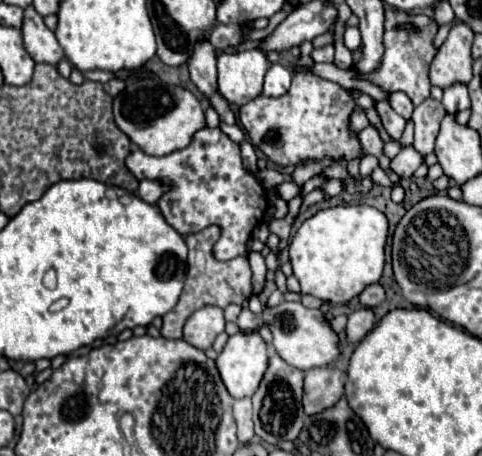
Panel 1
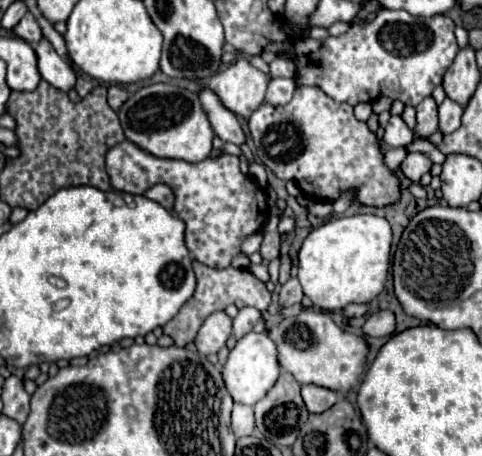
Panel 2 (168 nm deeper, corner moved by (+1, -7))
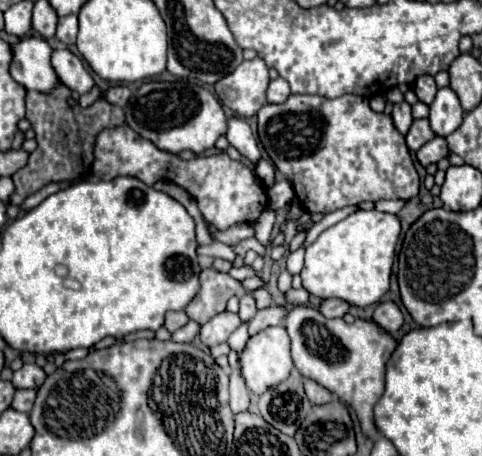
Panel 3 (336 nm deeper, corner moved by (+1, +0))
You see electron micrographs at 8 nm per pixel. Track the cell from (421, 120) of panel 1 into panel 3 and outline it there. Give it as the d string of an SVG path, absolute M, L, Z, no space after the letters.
M430 74L418 76L416 82L414 82L414 86L412 86L412 90L418 96L418 100L424 102L424 104L432 104L432 100L434 100L434 96L438 92L436 82L434 82L434 76L430 76Z

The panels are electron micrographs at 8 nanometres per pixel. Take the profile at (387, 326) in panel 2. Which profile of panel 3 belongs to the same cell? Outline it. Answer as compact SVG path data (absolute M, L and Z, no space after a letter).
M382 302L382 304L378 304L372 318L374 318L374 322L380 324L386 332L396 332L396 330L404 324L402 312L400 312L400 308L398 308L394 302Z

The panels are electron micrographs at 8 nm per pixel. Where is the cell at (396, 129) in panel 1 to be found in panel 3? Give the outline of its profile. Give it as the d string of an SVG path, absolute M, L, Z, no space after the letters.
M400 102L400 104L394 104L394 110L392 110L392 118L394 118L394 124L396 128L406 134L410 124L412 124L412 108L408 102Z

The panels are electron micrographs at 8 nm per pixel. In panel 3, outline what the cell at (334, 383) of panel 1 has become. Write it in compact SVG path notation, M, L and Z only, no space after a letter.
M304 378L304 390L312 404L328 404L332 400L332 394L324 386L320 386L318 382L314 382L310 378Z

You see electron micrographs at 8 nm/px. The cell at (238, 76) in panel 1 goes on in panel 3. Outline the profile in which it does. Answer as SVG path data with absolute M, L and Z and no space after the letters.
M254 58L244 60L234 72L224 76L224 80L216 82L214 88L224 106L242 118L250 118L266 104L268 82L268 66L262 58Z

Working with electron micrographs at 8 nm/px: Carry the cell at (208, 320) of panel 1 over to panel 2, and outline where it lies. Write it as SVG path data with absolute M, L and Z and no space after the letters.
M216 311L208 315L194 339L198 353L210 355L218 353L220 347L226 345L226 339L232 335L232 319L224 311Z

